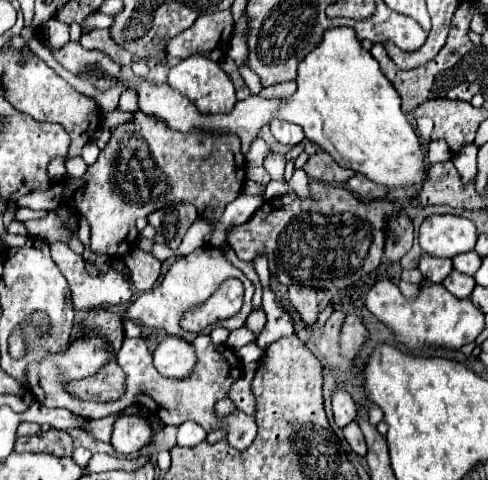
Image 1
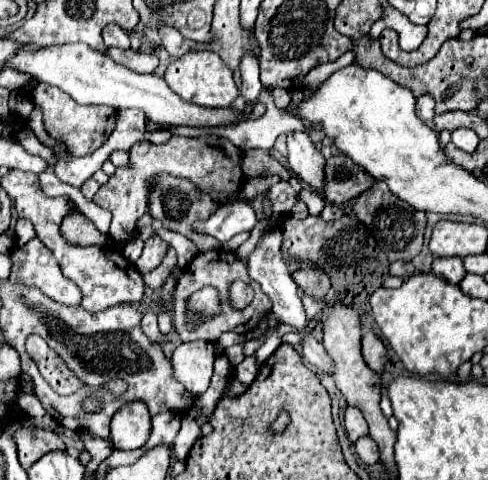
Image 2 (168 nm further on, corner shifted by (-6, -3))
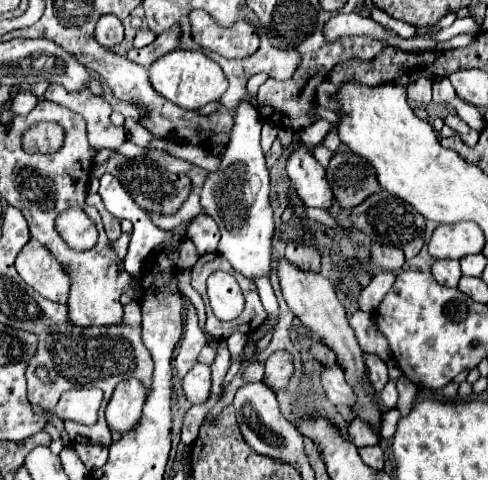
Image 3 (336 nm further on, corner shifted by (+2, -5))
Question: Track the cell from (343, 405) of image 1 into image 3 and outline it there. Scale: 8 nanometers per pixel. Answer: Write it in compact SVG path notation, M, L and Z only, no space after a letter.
M352 420L350 426L348 426L348 436L350 440L358 446L358 448L364 448L364 446L376 446L380 444L380 434L364 420Z

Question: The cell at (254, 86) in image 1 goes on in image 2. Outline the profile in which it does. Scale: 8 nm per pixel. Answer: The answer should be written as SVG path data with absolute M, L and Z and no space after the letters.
M262 88L260 96L258 96L258 102L262 102L262 104L267 107L266 112L259 119L251 120L250 122L249 120L246 120L244 123L238 123L230 126L219 126L216 128L194 128L178 125L170 126L170 128L161 128L160 124L154 124L154 122L146 122L146 128L148 128L150 132L160 132L160 130L166 130L166 132L170 132L170 134L172 135L187 137L199 137L205 134L217 135L227 138L237 147L244 148L242 150L249 150L254 148L270 150L274 146L275 140L279 135L294 131L306 131L314 144L318 141L321 141L325 137L324 132L322 132L321 130L306 129L303 123L300 122L300 120L298 120L297 118L294 118L287 113L281 113L281 111L274 104L274 98L272 98L272 90L268 90L268 88Z

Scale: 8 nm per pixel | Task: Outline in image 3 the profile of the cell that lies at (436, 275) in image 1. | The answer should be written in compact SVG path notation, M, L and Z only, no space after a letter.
M436 260L434 266L432 266L432 274L434 274L434 278L436 278L438 284L456 288L458 280L462 276L460 262L458 260Z

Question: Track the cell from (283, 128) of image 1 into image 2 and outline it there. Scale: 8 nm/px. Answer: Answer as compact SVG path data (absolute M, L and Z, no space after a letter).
M288 132L288 166L310 188L324 186L324 156L314 148L306 132Z

